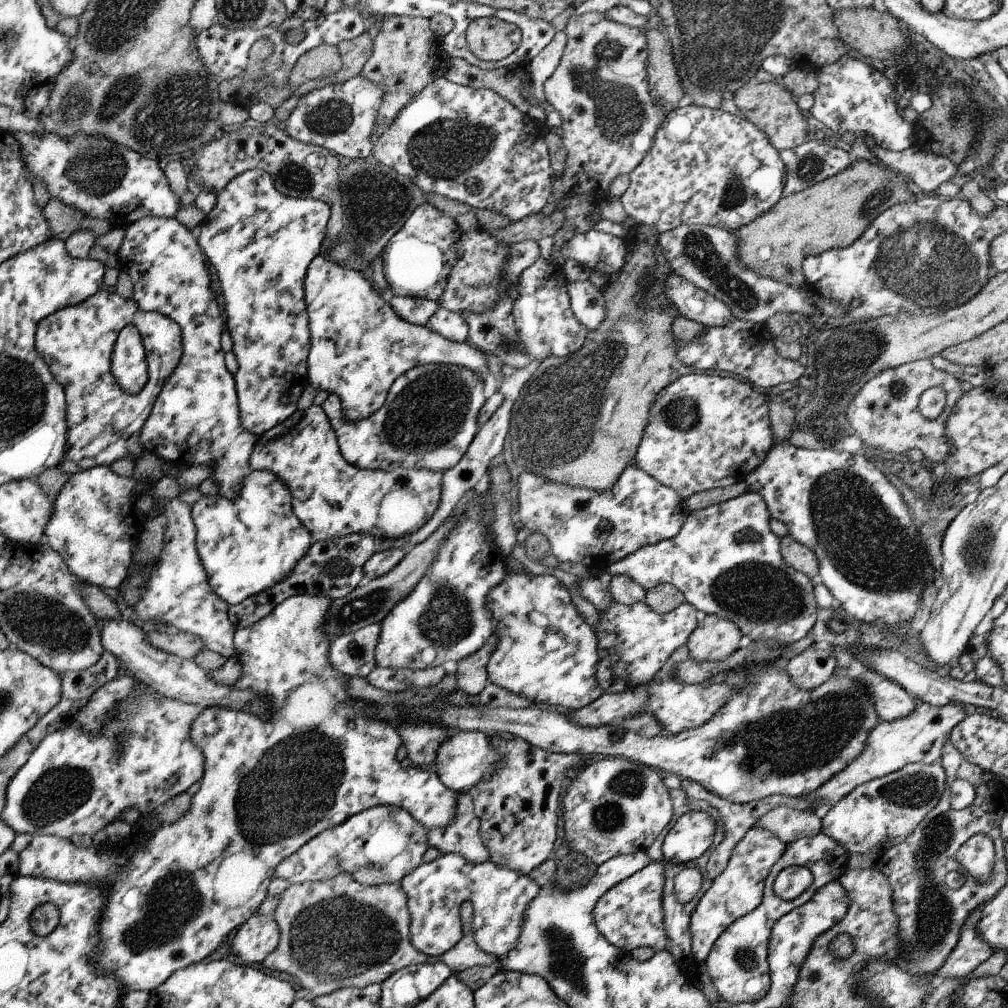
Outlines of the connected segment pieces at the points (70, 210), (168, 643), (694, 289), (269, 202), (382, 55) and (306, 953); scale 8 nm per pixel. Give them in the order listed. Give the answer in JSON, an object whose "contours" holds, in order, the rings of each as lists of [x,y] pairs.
{"contours":[[[[50,198],[42,209],[44,219],[52,229],[52,239],[65,241],[72,236],[85,222],[83,212],[75,207],[69,207],[55,198]]],[[[164,630],[146,632],[151,645],[165,653],[179,656],[183,659],[193,659],[205,648],[202,637],[192,633],[167,633]]],[[[674,272],[667,278],[665,295],[676,305],[680,315],[705,327],[725,327],[735,319],[732,311],[722,300]]],[[[252,169],[243,172],[234,178],[222,191],[217,192],[217,203],[211,213],[205,216],[201,223],[200,239],[202,250],[209,256],[211,266],[217,270],[217,275],[221,282],[222,296],[226,304],[226,318],[228,320],[227,331],[231,334],[233,340],[233,354],[238,362],[237,372],[234,373],[237,385],[237,397],[240,408],[241,421],[249,433],[257,436],[264,435],[277,424],[284,423],[289,416],[298,411],[296,408],[298,399],[306,386],[306,358],[310,350],[310,327],[309,316],[305,303],[304,277],[308,272],[310,262],[316,259],[318,255],[325,253],[323,244],[325,234],[328,230],[329,218],[332,215],[332,208],[328,203],[319,199],[301,199],[300,197],[289,197],[282,194],[276,187],[276,181],[270,176],[270,173],[260,169]]],[[[390,15],[378,20],[372,29],[372,54],[359,76],[379,85],[383,90],[383,100],[377,112],[375,126],[388,128],[396,120],[399,112],[423,88],[443,76],[446,71],[446,56],[439,35],[434,33],[431,18]]],[[[348,873],[336,875],[327,881],[314,881],[302,884],[293,884],[286,887],[278,896],[279,903],[274,911],[274,918],[280,925],[281,938],[276,950],[272,951],[263,960],[261,966],[273,974],[286,974],[299,980],[300,988],[308,991],[310,996],[328,995],[334,991],[334,984],[330,982],[352,978],[358,974],[366,974],[370,970],[378,970],[376,983],[384,982],[394,972],[410,965],[436,963],[442,961],[452,972],[475,967],[487,967],[498,962],[494,955],[481,951],[477,945],[473,924],[473,903],[466,900],[461,904],[462,938],[448,952],[437,957],[429,957],[420,952],[412,943],[409,933],[411,914],[407,905],[408,895],[403,891],[401,882],[381,885],[361,885]]]]}

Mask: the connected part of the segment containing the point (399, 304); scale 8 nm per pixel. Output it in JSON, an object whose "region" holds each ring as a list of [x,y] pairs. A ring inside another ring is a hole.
{"region":[[[394,295],[390,303],[400,318],[417,325],[425,325],[440,307],[438,301],[424,297],[403,297],[400,295]]]}

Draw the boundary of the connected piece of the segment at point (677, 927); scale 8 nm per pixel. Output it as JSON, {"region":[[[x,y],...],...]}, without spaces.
{"region":[[[710,850],[704,853],[701,857],[694,859],[686,864],[674,864],[671,865],[667,863],[667,867],[665,870],[665,885],[663,886],[663,909],[664,909],[664,926],[665,933],[669,938],[666,950],[672,953],[672,956],[675,958],[675,963],[680,967],[680,971],[682,971],[689,979],[692,977],[690,972],[694,972],[694,968],[698,964],[698,960],[692,954],[691,951],[691,934],[689,931],[689,924],[691,919],[691,914],[695,909],[695,906],[698,904],[699,896],[696,896],[687,903],[681,903],[674,892],[674,884],[673,880],[676,878],[677,874],[680,874],[684,869],[698,869],[703,876],[703,883],[701,884],[701,889],[699,890],[700,895],[703,895],[710,886],[712,886],[713,880],[709,877],[707,873],[707,862],[709,861],[710,855],[713,850]]]}

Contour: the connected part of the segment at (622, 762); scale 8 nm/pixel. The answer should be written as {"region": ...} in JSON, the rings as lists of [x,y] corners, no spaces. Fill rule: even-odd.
{"region":[[[622,757],[606,758],[590,764],[573,779],[562,798],[564,804],[564,840],[568,847],[600,866],[618,855],[629,855],[638,850],[646,850],[654,839],[662,834],[664,828],[674,821],[673,804],[669,788],[662,783],[658,772],[645,764],[628,761]]]}

